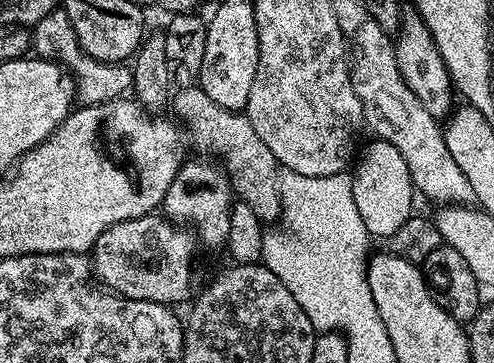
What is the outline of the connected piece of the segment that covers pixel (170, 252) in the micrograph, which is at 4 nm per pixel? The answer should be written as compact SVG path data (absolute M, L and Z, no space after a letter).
M165 216L133 217L108 227L108 231L96 239L92 250L92 273L101 284L121 297L174 307L177 301L191 296L194 245L195 234Z

